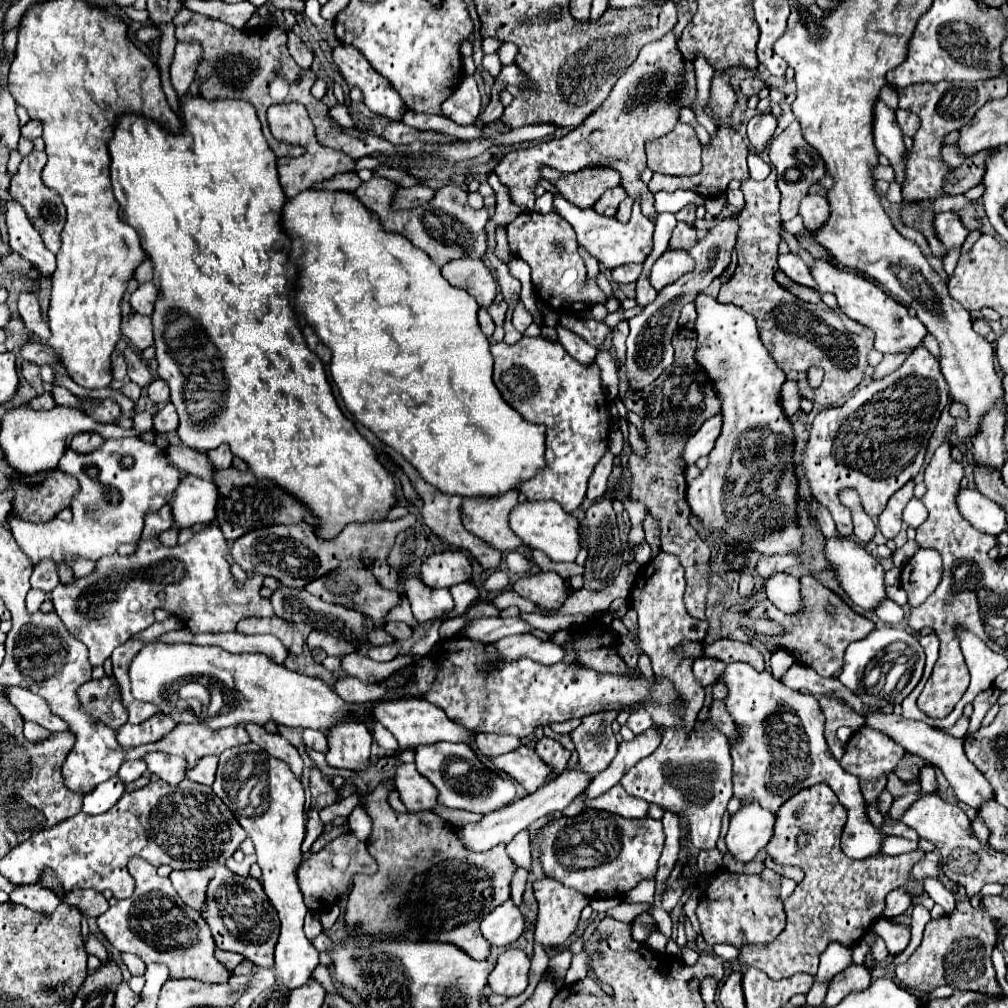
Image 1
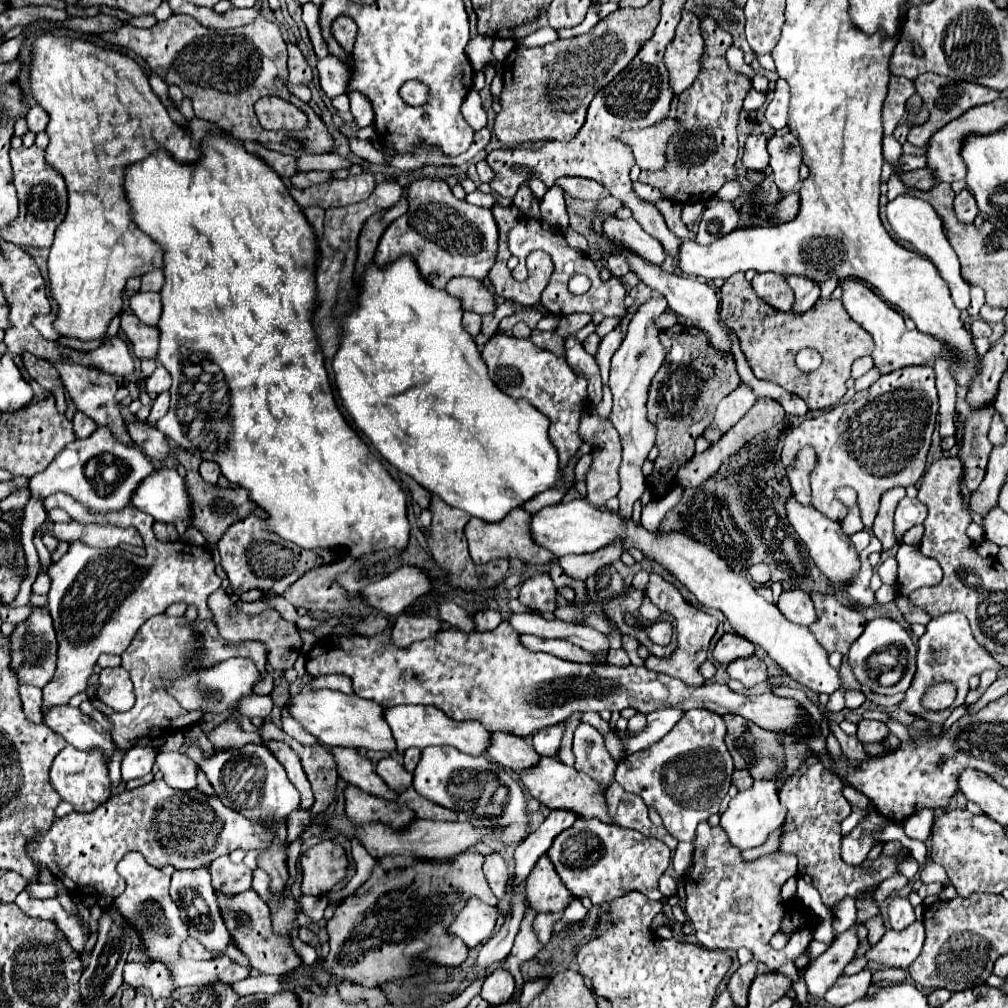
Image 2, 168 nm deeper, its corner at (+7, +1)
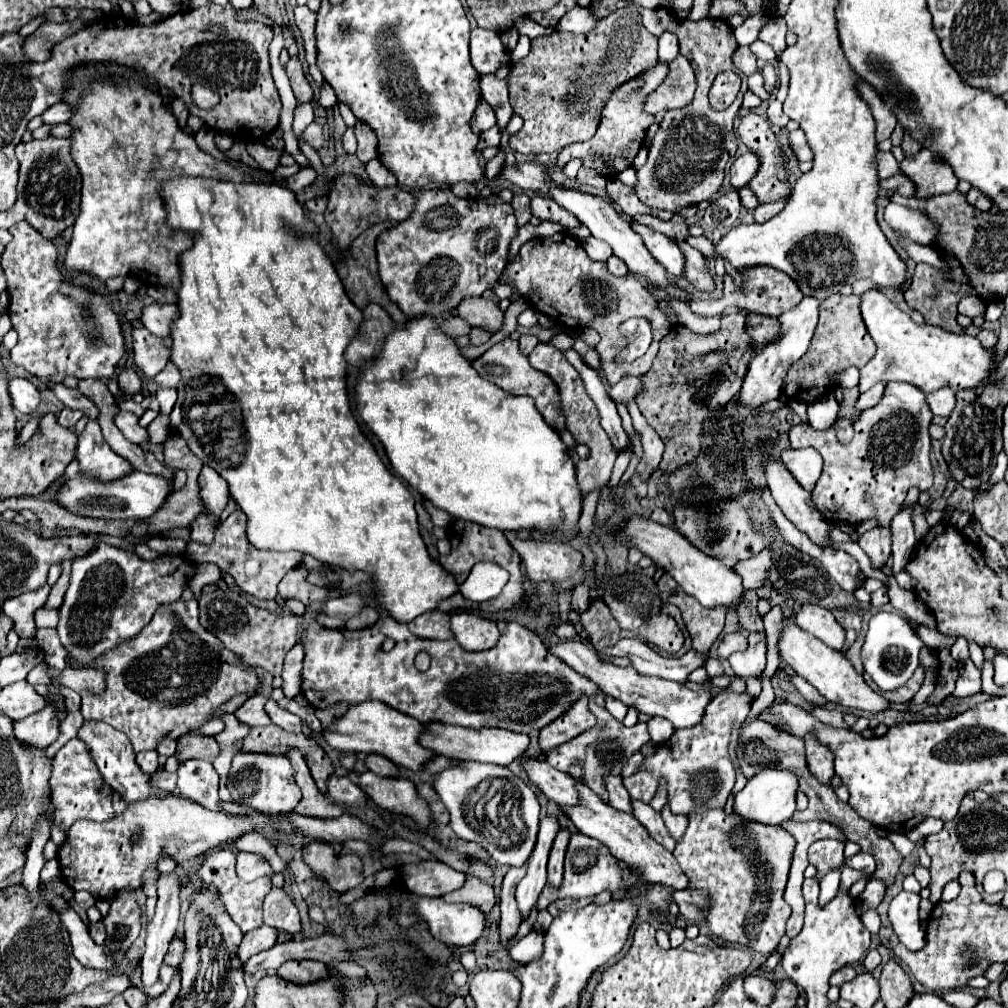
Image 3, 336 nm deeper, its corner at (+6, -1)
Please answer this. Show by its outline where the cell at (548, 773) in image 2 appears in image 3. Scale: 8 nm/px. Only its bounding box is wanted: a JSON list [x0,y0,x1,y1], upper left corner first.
[561,779,689,889]

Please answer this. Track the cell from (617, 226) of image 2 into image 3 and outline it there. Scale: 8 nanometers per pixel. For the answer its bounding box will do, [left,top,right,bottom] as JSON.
[631,223,683,275]

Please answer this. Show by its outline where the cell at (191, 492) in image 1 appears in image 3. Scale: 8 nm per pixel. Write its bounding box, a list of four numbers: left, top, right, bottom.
[55,471,173,519]

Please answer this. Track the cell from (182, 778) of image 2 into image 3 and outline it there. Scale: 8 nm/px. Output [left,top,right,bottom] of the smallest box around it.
[177,759,219,811]

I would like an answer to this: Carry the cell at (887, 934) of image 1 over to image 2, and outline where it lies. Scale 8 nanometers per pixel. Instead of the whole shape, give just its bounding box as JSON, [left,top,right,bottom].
[888,897,916,931]

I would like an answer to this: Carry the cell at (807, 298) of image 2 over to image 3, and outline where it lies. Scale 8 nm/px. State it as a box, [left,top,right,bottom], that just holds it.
[739,297,819,409]

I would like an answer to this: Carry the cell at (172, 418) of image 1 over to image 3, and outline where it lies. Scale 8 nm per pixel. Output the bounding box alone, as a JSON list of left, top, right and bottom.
[157,387,177,415]

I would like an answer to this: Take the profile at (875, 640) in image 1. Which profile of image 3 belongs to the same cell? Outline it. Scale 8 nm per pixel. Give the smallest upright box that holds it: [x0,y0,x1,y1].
[861,613,923,691]

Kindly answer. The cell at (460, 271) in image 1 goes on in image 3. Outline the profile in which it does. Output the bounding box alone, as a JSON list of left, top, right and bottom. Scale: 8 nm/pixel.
[457,297,503,333]

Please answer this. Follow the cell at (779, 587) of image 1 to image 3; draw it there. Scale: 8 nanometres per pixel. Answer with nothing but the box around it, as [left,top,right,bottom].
[795,603,845,649]

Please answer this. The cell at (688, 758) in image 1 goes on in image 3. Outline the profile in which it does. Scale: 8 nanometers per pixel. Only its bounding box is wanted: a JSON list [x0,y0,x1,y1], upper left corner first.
[623,691,751,815]

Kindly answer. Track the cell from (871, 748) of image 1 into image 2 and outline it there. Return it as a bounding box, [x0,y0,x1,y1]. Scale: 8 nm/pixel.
[858,719,888,743]

